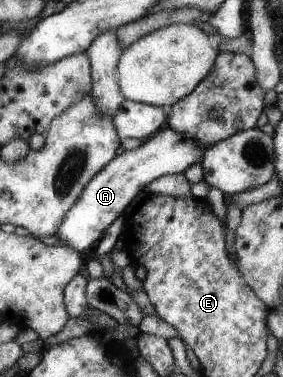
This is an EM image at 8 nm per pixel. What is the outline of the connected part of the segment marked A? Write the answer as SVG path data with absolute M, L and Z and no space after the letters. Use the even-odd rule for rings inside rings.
M165 125L152 136L141 142L139 147L125 150L107 162L83 188L75 203L65 212L57 226L57 239L63 246L77 253L99 241L108 225L129 205L137 193L153 179L170 173L183 173L193 163L200 163L205 146L198 146L195 140L173 131Z

